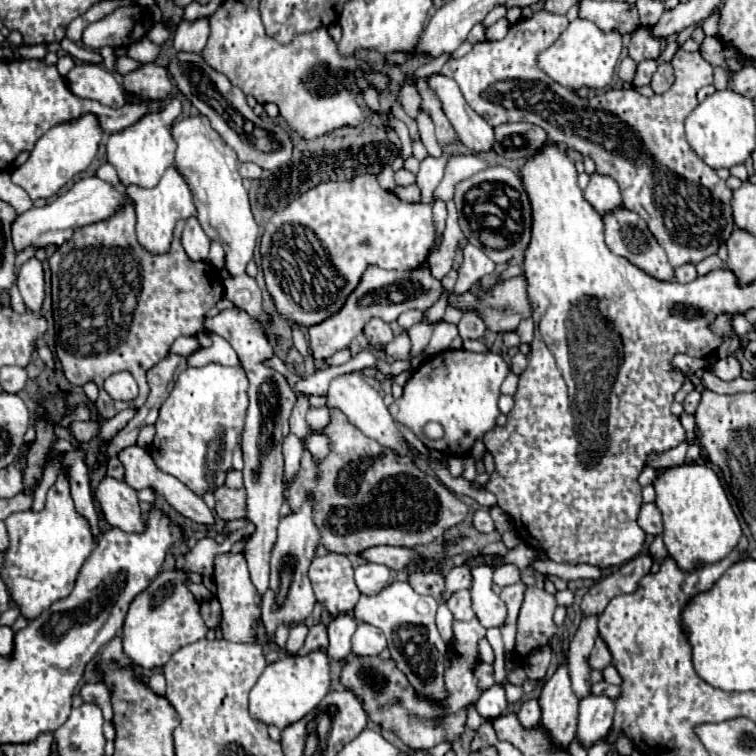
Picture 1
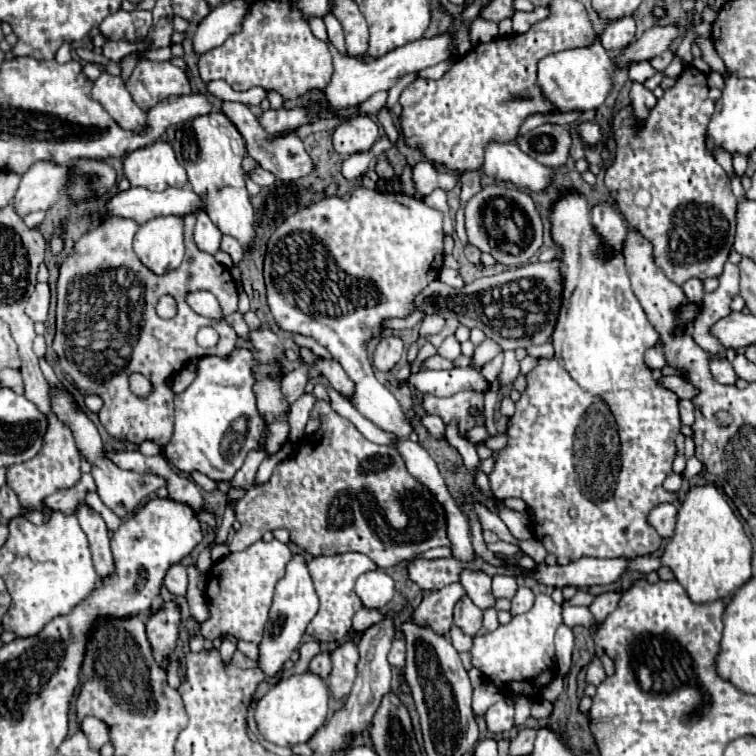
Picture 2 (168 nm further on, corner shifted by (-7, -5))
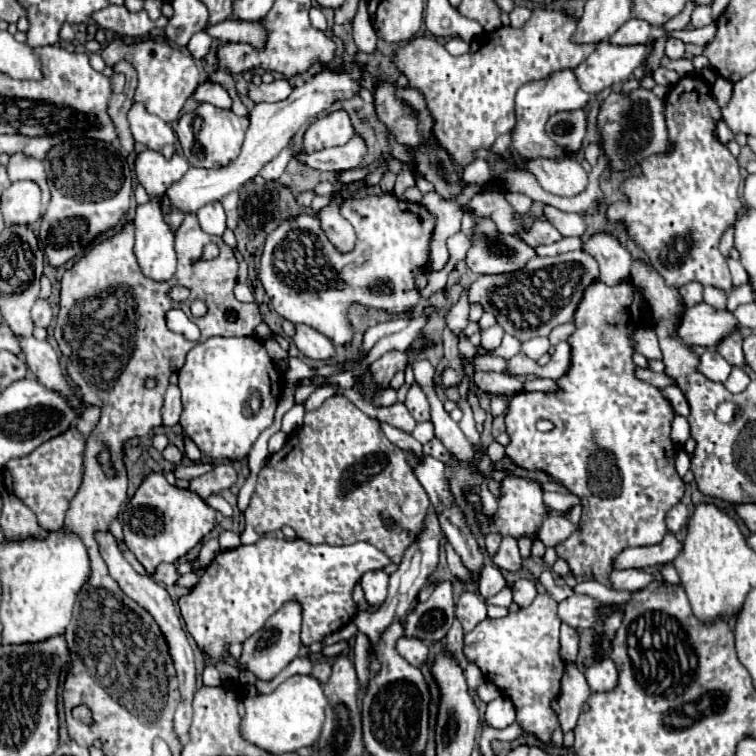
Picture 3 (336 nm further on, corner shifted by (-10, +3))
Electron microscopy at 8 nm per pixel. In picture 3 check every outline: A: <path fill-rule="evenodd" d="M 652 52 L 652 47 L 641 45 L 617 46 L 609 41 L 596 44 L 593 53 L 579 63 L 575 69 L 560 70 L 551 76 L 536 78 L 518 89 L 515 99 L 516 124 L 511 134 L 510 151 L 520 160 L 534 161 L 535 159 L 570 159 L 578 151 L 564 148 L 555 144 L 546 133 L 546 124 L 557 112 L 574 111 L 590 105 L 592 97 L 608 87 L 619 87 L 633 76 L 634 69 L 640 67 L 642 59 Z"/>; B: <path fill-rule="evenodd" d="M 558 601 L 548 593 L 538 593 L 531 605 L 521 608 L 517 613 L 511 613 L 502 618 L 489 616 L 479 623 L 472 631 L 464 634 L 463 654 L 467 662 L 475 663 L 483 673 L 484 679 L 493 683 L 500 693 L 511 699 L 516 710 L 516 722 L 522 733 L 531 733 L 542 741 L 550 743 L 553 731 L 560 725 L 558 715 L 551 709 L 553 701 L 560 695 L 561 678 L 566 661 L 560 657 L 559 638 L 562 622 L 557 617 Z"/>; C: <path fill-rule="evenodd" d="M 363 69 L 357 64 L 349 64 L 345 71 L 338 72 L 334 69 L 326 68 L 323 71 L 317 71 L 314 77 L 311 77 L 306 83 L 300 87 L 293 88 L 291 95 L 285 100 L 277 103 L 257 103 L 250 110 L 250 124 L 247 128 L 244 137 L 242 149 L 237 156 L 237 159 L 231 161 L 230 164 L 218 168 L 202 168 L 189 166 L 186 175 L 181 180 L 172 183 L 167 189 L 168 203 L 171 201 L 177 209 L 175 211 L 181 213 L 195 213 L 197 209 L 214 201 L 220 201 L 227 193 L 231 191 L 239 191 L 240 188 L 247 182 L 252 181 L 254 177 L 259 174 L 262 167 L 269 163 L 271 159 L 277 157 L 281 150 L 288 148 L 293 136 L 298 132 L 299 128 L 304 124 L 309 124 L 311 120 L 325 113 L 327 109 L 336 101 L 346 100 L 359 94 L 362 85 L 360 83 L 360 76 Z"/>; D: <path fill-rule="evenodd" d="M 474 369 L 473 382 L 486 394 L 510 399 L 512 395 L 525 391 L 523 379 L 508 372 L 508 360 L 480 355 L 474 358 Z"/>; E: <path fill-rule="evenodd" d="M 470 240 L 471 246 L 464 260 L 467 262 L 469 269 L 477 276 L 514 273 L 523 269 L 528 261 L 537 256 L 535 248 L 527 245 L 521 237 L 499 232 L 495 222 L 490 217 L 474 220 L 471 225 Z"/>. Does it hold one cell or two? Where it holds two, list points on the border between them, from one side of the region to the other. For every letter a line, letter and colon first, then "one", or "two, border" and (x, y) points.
A: two, border (572, 69), (578, 84), (591, 97)
B: one
C: one
D: two, border (475, 370), (492, 371), (508, 373)
E: one

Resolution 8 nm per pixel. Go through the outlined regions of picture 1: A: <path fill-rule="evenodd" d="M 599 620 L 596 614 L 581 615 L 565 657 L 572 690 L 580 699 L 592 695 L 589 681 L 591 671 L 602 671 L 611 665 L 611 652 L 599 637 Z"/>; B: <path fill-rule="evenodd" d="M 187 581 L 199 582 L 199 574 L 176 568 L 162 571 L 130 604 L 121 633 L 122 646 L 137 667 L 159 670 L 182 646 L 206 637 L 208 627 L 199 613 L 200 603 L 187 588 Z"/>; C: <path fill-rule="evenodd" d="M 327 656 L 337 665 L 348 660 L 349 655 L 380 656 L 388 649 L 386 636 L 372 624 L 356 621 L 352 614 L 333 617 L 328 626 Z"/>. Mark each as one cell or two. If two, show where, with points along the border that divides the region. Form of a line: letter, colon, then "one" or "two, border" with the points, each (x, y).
A: two, border (598, 636), (594, 640), (588, 655), (587, 663), (591, 670)
B: one
C: two, border (358, 621), (351, 637), (352, 654)

